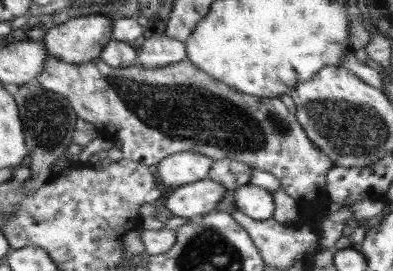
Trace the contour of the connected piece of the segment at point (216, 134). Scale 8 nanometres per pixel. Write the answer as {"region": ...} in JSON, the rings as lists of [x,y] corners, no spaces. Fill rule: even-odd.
{"region":[[[47,55],[44,70],[36,79],[46,90],[62,95],[77,118],[91,122],[99,129],[114,130],[122,142],[120,151],[123,158],[154,168],[166,156],[186,151],[198,152],[214,161],[228,158],[268,171],[278,178],[281,189],[288,196],[300,199],[302,203],[316,196],[328,196],[326,175],[333,167],[332,161],[310,140],[296,115],[282,103],[280,97],[243,94],[202,72],[188,58],[156,68],[145,68],[141,64],[114,68],[101,58],[70,64]]]}

